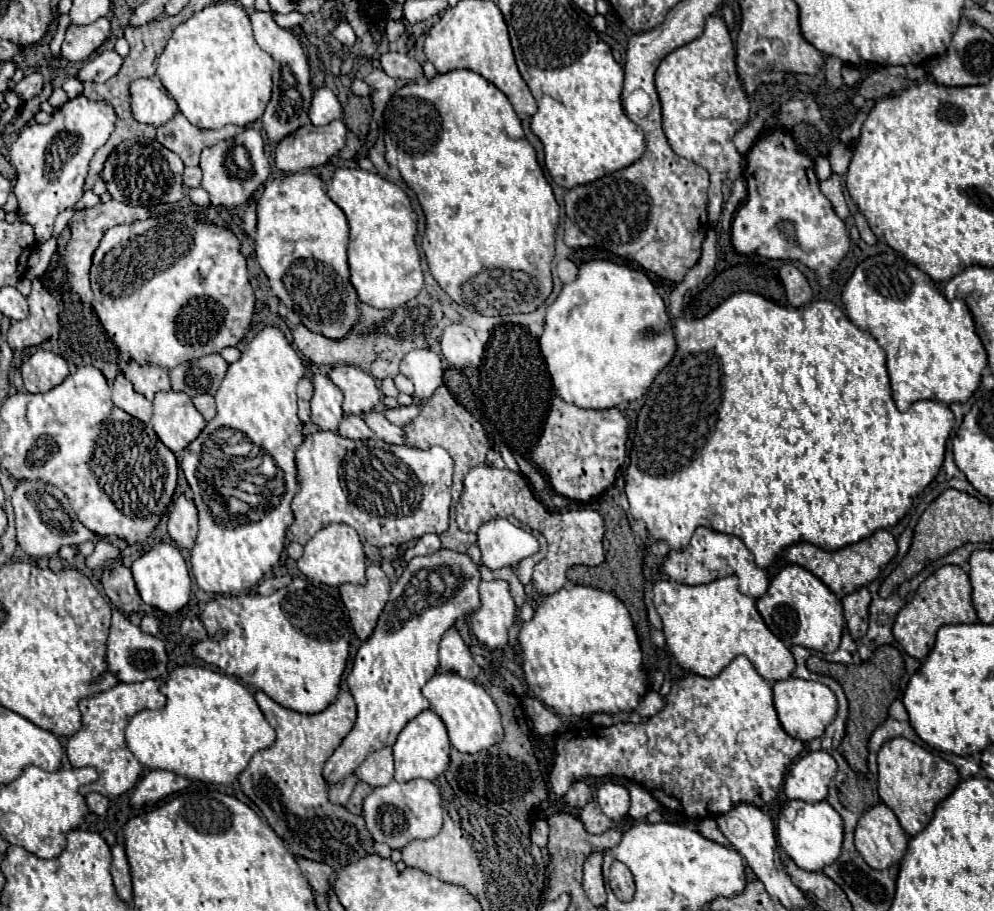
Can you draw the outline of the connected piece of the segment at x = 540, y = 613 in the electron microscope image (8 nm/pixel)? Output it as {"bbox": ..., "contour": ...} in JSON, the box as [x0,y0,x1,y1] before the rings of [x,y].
{"bbox":[519,586,651,716],"contour":[[[565,586],[559,592],[545,596],[535,610],[535,616],[523,624],[519,632],[523,648],[523,672],[529,690],[559,716],[583,716],[583,714],[619,714],[633,712],[641,698],[651,690],[649,676],[643,668],[643,654],[635,634],[633,620],[625,604],[611,592],[603,592],[591,586]]]}

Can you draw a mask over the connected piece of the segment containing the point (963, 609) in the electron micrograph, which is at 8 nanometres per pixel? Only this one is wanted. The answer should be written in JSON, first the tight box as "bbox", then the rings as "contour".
{"bbox":[893,566,977,660],"contour":[[[941,566],[919,586],[915,598],[899,610],[893,626],[893,634],[895,634],[895,640],[903,646],[903,650],[909,656],[917,660],[925,660],[935,644],[935,634],[941,626],[971,624],[971,622],[977,622],[977,612],[971,600],[969,576],[959,566]]]}

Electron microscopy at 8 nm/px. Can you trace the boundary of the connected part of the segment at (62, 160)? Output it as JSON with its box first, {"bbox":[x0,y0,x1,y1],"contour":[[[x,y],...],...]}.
{"bbox":[9,96,115,244],"contour":[[[77,96],[57,108],[49,124],[27,126],[13,142],[9,162],[17,170],[17,182],[13,188],[19,202],[17,218],[33,228],[39,244],[51,238],[57,214],[81,200],[89,160],[113,132],[113,118],[115,114],[105,102],[89,102],[85,96]]]}

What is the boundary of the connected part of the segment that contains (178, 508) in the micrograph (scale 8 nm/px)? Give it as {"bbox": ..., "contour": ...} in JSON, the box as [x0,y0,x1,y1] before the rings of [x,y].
{"bbox":[169,496,197,550],"contour":[[[187,496],[175,498],[169,516],[169,536],[179,548],[191,550],[197,538],[197,508]]]}

